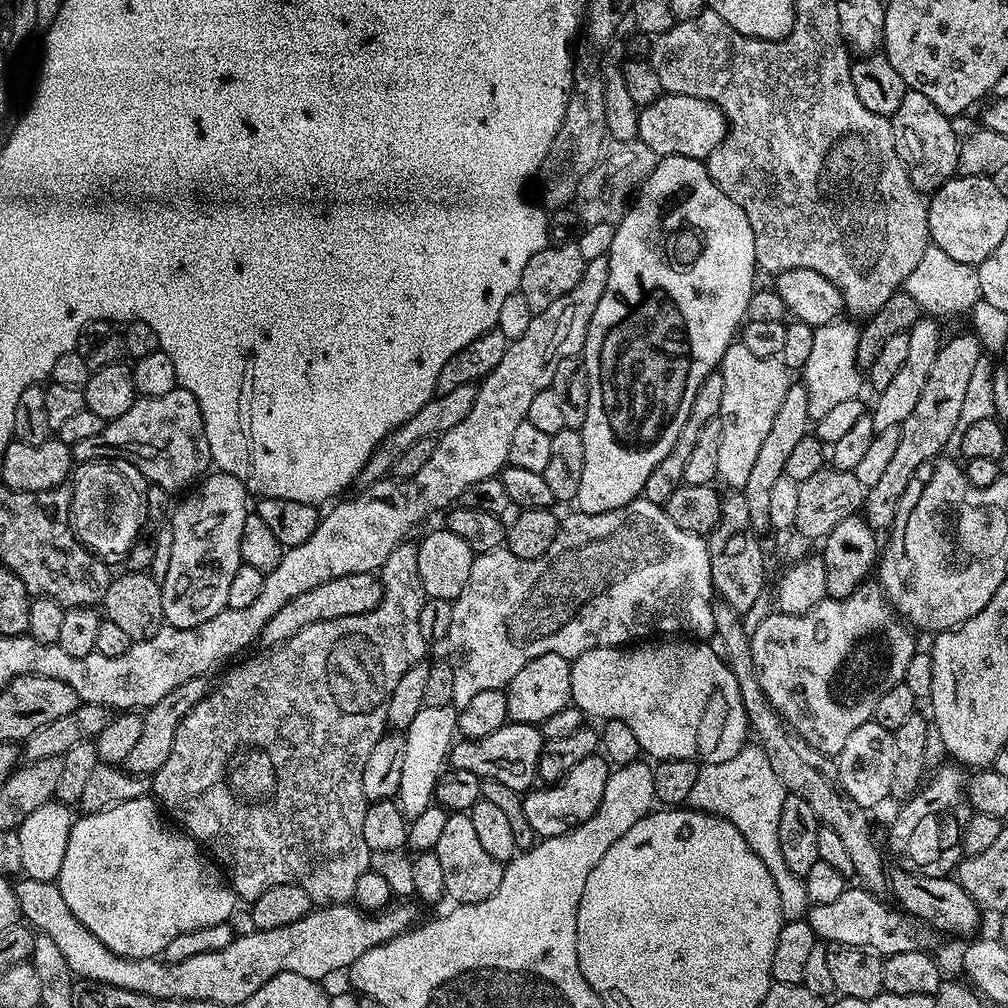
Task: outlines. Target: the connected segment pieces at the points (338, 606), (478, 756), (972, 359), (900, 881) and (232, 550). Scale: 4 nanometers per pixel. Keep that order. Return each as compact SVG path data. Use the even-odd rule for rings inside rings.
M355 572L342 578L334 578L330 582L322 582L322 586L314 586L314 590L306 590L306 594L298 594L298 598L290 598L278 614L270 620L262 630L260 640L268 643L268 646L284 644L298 630L310 626L319 620L333 620L343 616L357 616L363 612L369 612L380 601L382 589L377 577L371 572Z
M509 722L494 730L494 734L486 734L477 740L457 739L448 754L448 764L458 770L470 770L481 781L500 782L510 790L523 794L537 783L538 758L544 749L544 741L537 725Z
M965 330L961 336L954 336L949 341L947 339L941 343L934 363L930 366L930 374L926 377L926 387L918 397L914 410L910 410L910 418L906 418L906 422L900 424L901 437L894 458L883 471L882 478L867 489L866 519L873 529L891 529L902 494L918 466L922 466L927 460L937 459L943 453L946 442L951 439L960 423L970 374L981 357L980 339L971 331Z
M896 870L890 876L890 892L896 895L901 904L899 907L909 917L915 918L921 925L929 924L948 936L971 937L971 932L980 924L982 909L974 902L974 898L970 898L970 894L966 894L959 879L948 876L920 876L917 872Z
M216 470L205 475L192 491L187 493L189 496L181 504L179 501L175 505L170 517L170 527L174 530L174 550L170 550L170 570L162 582L162 610L165 621L173 628L196 628L228 607L230 582L234 579L234 570L238 570L242 562L242 526L246 526L246 518L250 515L250 493L246 485L229 472Z

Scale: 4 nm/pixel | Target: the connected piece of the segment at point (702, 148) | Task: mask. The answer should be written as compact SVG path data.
M665 94L640 109L638 139L646 142L655 156L681 156L707 161L728 133L728 120L724 111L709 100L694 98L690 94Z

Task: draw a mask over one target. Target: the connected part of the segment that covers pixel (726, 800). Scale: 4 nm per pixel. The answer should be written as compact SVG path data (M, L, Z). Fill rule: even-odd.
M749 742L726 762L700 764L700 773L694 781L694 790L690 790L687 807L731 822L746 838L754 854L762 858L766 870L770 870L770 878L774 878L774 886L778 886L778 902L782 902L784 919L802 920L807 917L810 907L806 886L802 877L786 866L786 858L782 858L782 842L778 838L778 821L782 818L785 795L785 786L778 774L774 774L766 750L759 743Z

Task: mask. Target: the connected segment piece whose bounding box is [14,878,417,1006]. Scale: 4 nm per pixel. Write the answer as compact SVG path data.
M20 878L15 881L16 897L20 907L21 917L37 933L49 936L62 950L62 958L66 958L66 966L70 966L73 977L81 981L94 984L109 984L122 990L137 992L143 996L149 996L153 1002L158 1000L205 1000L206 1002L218 1002L222 1006L236 1004L243 1006L249 998L256 993L270 978L274 978L283 972L290 974L302 974L302 978L323 981L324 976L336 972L339 968L351 969L366 950L370 950L379 944L385 944L407 932L409 928L417 923L417 905L412 902L396 902L384 909L383 912L365 914L351 903L334 904L331 906L320 906L308 912L298 922L290 922L290 926L278 926L278 930L266 930L258 932L248 930L245 936L237 935L221 952L210 954L194 954L194 958L186 958L186 962L174 962L165 964L160 958L137 958L135 956L119 956L114 954L101 942L78 918L74 918L74 910L66 906L66 898L62 898L59 883L50 881L34 881Z

